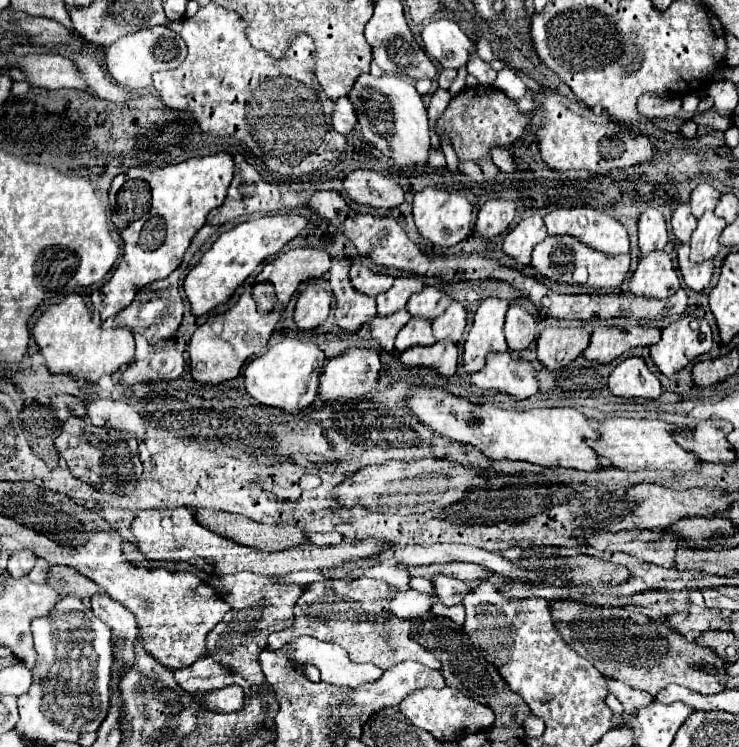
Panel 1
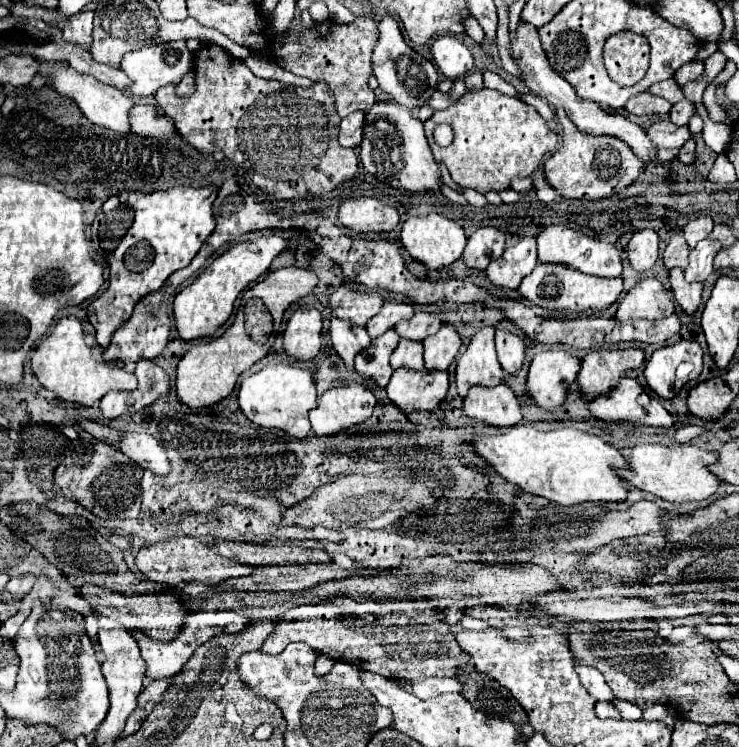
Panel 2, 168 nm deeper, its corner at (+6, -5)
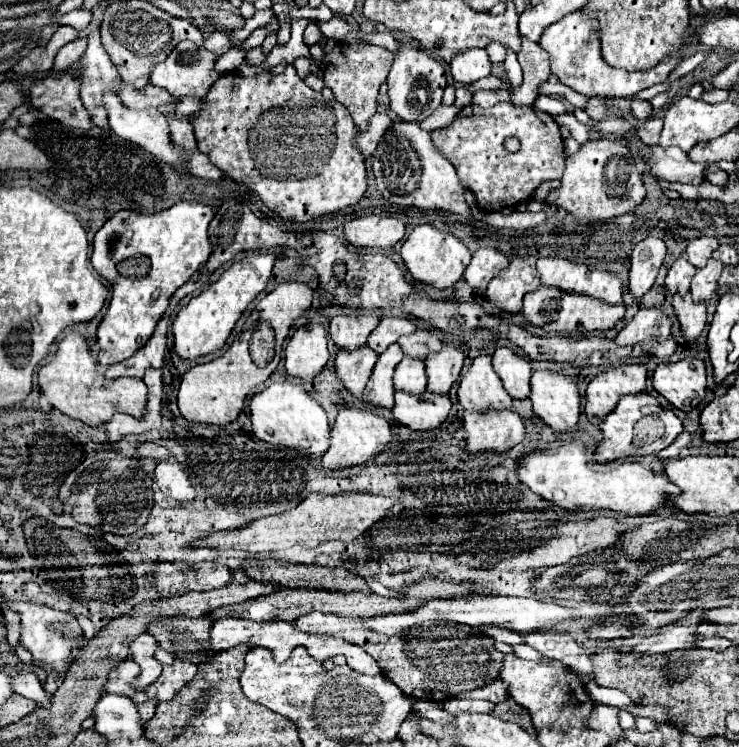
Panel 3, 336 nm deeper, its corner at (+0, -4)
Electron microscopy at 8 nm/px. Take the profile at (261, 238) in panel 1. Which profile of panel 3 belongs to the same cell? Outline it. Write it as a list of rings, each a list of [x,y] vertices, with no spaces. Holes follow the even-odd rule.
[[[270,251],[252,253],[248,259],[236,261],[224,275],[208,287],[198,297],[192,297],[188,305],[184,305],[172,325],[174,333],[174,351],[180,359],[192,361],[202,355],[210,355],[218,351],[230,337],[232,329],[236,327],[236,321],[242,317],[242,313],[252,305],[258,293],[264,291],[268,285],[268,279],[272,275],[272,263],[274,255]]]

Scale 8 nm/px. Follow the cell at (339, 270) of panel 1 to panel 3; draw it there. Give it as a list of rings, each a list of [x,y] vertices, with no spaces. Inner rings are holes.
[[[362,347],[362,351],[352,351],[352,353],[338,351],[336,355],[338,379],[354,397],[362,397],[362,391],[372,375],[376,359],[378,355],[374,355],[370,347]]]

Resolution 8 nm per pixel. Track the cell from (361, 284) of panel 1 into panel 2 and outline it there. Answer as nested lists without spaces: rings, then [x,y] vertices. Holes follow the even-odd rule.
[[[342,284],[334,294],[330,294],[328,302],[330,302],[330,310],[336,316],[350,320],[354,324],[360,324],[360,326],[364,326],[368,318],[376,316],[376,312],[384,304],[378,292],[374,290],[360,292],[360,290],[350,288],[348,284]]]

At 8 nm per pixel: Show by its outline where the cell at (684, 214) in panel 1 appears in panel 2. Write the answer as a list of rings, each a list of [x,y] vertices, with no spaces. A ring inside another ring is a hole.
[[[674,232],[672,238],[666,244],[666,250],[664,250],[666,268],[674,268],[674,266],[686,268],[688,252],[690,252],[690,248],[688,248],[688,242],[686,242],[684,234],[682,232]]]

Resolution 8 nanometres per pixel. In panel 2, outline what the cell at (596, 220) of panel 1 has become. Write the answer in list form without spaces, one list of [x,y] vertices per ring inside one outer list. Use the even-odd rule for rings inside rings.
[[[560,224],[546,226],[538,234],[538,260],[540,262],[562,262],[592,276],[620,276],[622,274],[620,250],[614,244],[604,242],[596,236],[588,236],[576,228],[560,226]]]

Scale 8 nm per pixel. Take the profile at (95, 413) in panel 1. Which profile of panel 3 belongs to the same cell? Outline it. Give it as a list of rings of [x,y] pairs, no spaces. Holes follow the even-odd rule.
[[[164,459],[156,465],[156,485],[162,491],[164,499],[172,499],[178,503],[186,503],[186,501],[194,501],[196,493],[194,487],[188,479],[188,475],[182,471],[180,463],[176,459]]]

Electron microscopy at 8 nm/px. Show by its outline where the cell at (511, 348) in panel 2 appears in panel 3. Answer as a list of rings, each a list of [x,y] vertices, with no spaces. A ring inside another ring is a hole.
[[[498,347],[492,355],[492,367],[504,383],[504,389],[512,399],[530,397],[530,363],[524,357],[518,357],[508,347]]]

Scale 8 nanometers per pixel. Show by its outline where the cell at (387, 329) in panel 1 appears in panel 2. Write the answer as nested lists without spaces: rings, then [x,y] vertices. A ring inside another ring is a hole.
[[[394,328],[378,336],[368,348],[364,348],[356,356],[356,370],[362,378],[374,378],[378,386],[386,386],[390,376],[392,376],[392,366],[390,366],[390,354],[394,352],[400,336],[396,334]]]

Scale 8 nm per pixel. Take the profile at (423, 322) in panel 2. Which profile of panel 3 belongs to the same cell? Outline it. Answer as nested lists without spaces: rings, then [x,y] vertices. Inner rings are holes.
[[[418,329],[414,335],[404,335],[398,339],[398,345],[404,355],[424,361],[430,353],[436,353],[442,347],[442,337],[438,331]]]

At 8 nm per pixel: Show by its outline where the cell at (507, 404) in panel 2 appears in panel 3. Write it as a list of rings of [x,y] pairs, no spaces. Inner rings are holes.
[[[486,411],[486,415],[464,413],[466,441],[462,449],[476,453],[506,453],[524,439],[524,421],[514,411]]]

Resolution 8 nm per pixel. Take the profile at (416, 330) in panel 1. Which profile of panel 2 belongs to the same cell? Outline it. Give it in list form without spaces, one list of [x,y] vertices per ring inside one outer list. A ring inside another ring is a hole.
[[[402,338],[400,344],[396,346],[396,350],[392,352],[390,364],[392,368],[412,368],[412,370],[422,370],[424,368],[424,358],[422,358],[422,342],[414,342],[408,338]]]

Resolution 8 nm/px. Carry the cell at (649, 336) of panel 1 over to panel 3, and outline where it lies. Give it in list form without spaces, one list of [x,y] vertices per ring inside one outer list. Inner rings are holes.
[[[620,365],[598,375],[586,391],[586,417],[592,425],[612,413],[622,395],[640,395],[646,389],[646,365]]]

